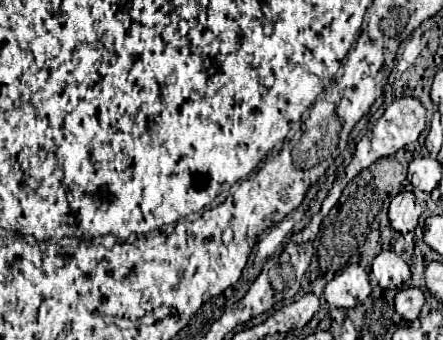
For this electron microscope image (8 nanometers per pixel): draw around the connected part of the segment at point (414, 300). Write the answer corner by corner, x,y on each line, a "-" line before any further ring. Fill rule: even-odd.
401,287
395,295
395,311
409,323
419,317
423,303
425,303
425,295
421,289
415,287

